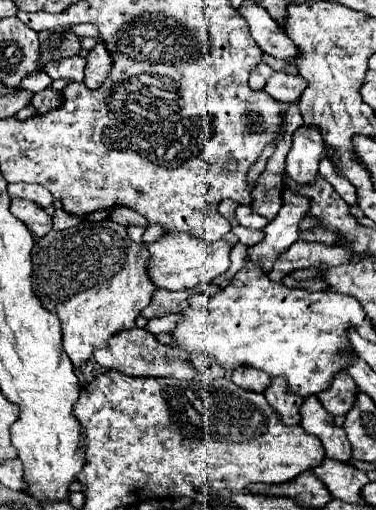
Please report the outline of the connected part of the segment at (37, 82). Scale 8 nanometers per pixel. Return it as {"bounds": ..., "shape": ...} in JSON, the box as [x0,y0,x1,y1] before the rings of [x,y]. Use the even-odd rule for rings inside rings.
{"bounds":[20,70,53,93],"shape":[[[37,70],[31,75],[24,78],[21,82],[20,87],[33,93],[37,93],[49,87],[52,82],[53,80],[51,77],[49,77],[49,75],[47,75],[44,71],[40,72]]]}

